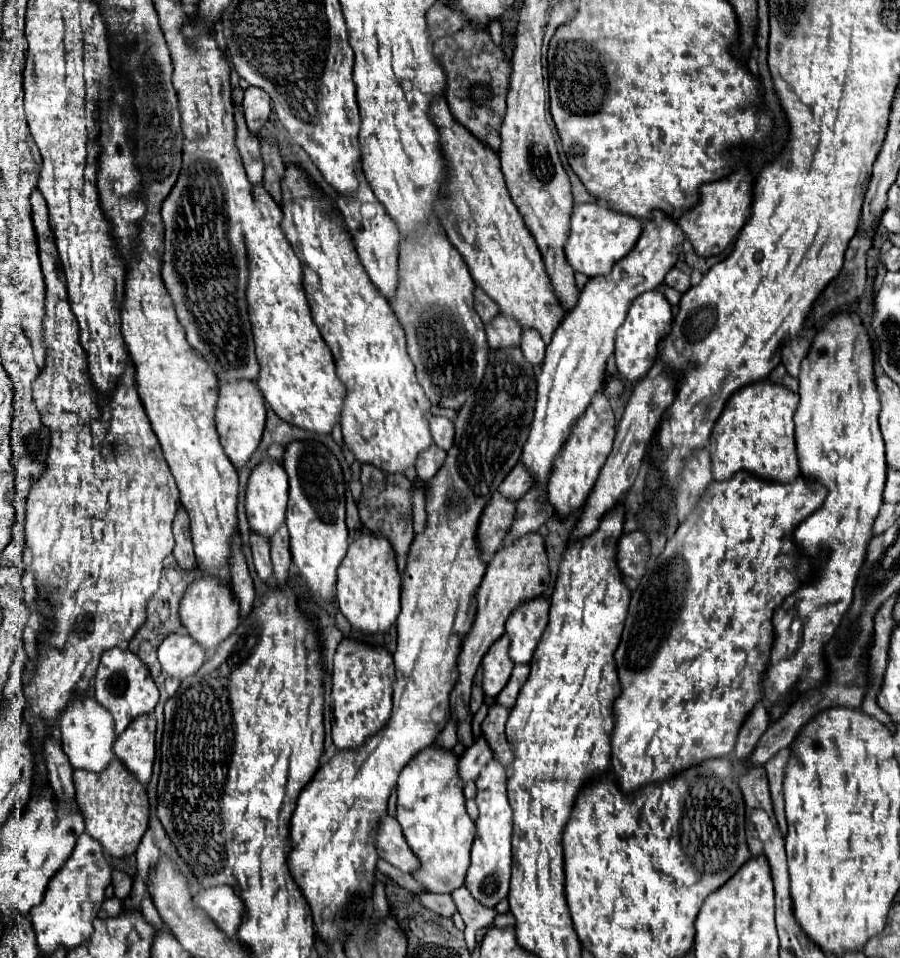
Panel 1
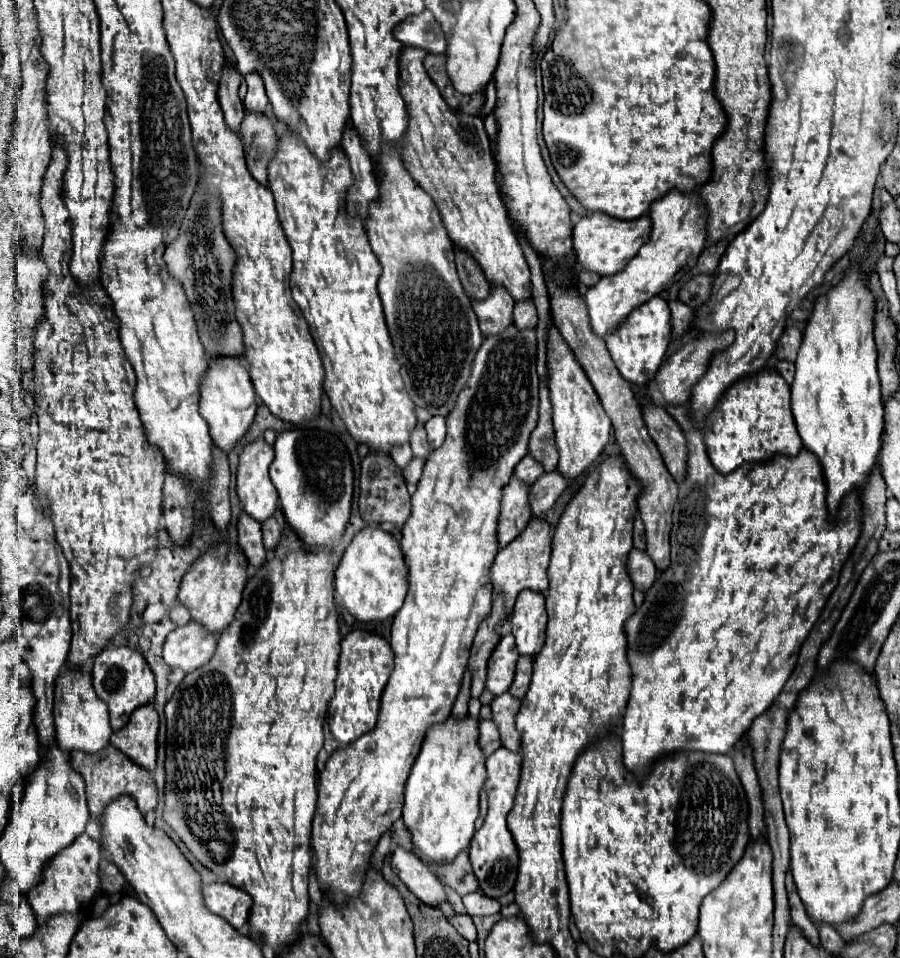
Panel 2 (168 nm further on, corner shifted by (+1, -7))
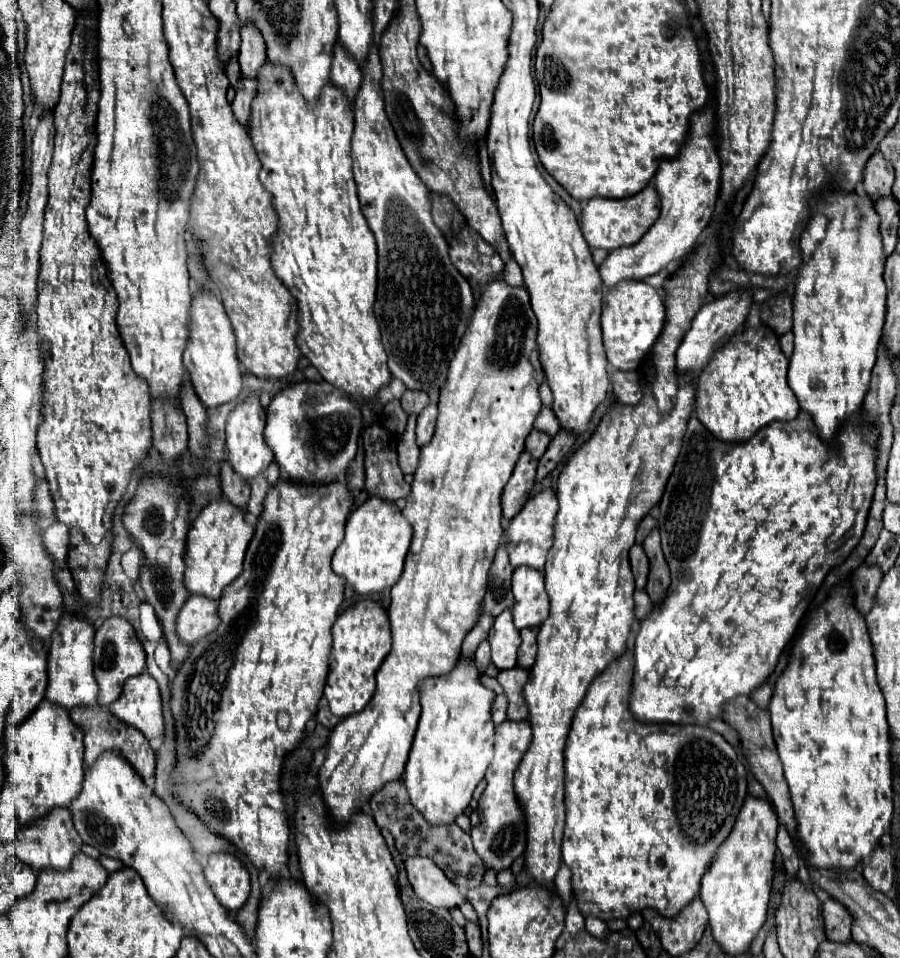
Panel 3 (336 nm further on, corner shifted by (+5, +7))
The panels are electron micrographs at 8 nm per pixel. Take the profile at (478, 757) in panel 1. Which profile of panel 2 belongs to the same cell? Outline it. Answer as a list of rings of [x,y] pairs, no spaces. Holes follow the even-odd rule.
[[[480,720],[480,748],[484,748],[484,756],[490,756],[494,754],[500,744],[498,744],[498,738],[500,734],[496,732],[496,724],[492,720]]]

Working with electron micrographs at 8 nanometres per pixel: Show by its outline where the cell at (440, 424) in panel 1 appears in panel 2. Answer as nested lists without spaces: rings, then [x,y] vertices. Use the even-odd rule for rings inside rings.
[[[434,416],[432,420],[426,422],[426,432],[432,448],[440,448],[446,438],[446,420],[442,416]]]

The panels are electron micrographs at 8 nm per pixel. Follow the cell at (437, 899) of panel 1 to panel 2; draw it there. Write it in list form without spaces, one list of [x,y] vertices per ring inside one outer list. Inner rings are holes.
[[[454,914],[448,918],[448,922],[466,938],[466,940],[476,940],[476,928],[470,916],[466,914]]]

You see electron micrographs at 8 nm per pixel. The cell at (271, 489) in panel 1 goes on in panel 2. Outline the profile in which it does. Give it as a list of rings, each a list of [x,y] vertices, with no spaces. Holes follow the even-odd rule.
[[[264,438],[248,444],[240,454],[238,498],[242,510],[258,522],[272,518],[278,508],[278,492],[268,474],[272,460],[274,448]]]

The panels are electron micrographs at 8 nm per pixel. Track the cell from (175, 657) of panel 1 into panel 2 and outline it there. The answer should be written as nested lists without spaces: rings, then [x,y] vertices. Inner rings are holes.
[[[188,622],[172,630],[164,642],[162,658],[170,668],[180,668],[186,674],[204,666],[216,650],[216,636],[204,636],[198,624]]]

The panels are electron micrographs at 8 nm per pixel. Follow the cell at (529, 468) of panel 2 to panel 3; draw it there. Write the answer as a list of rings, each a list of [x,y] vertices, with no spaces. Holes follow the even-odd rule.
[[[532,430],[526,438],[526,450],[534,456],[534,458],[540,458],[546,448],[550,444],[550,436],[546,432],[540,432],[540,430]]]

